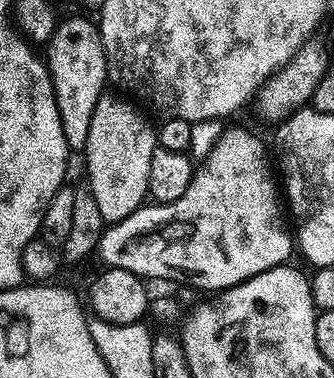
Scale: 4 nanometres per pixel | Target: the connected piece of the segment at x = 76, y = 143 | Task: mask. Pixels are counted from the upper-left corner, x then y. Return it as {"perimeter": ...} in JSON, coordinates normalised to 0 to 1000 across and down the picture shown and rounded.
{"perimeter":[[[204,48],[171,66],[156,87],[156,103],[138,116],[138,172],[144,196],[156,204],[156,230],[162,254],[174,275],[174,307],[186,317],[186,349],[198,360],[198,381],[207,399],[249,399],[260,381],[260,362],[269,347],[272,317],[281,304],[284,278],[317,246],[317,220],[323,217],[323,183],[317,180],[317,148],[305,127],[299,82],[284,56],[260,58],[251,48]]]}

